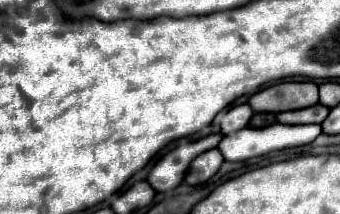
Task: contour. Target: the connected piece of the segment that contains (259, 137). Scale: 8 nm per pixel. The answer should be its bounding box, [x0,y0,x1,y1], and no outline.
[219,125,321,161]

